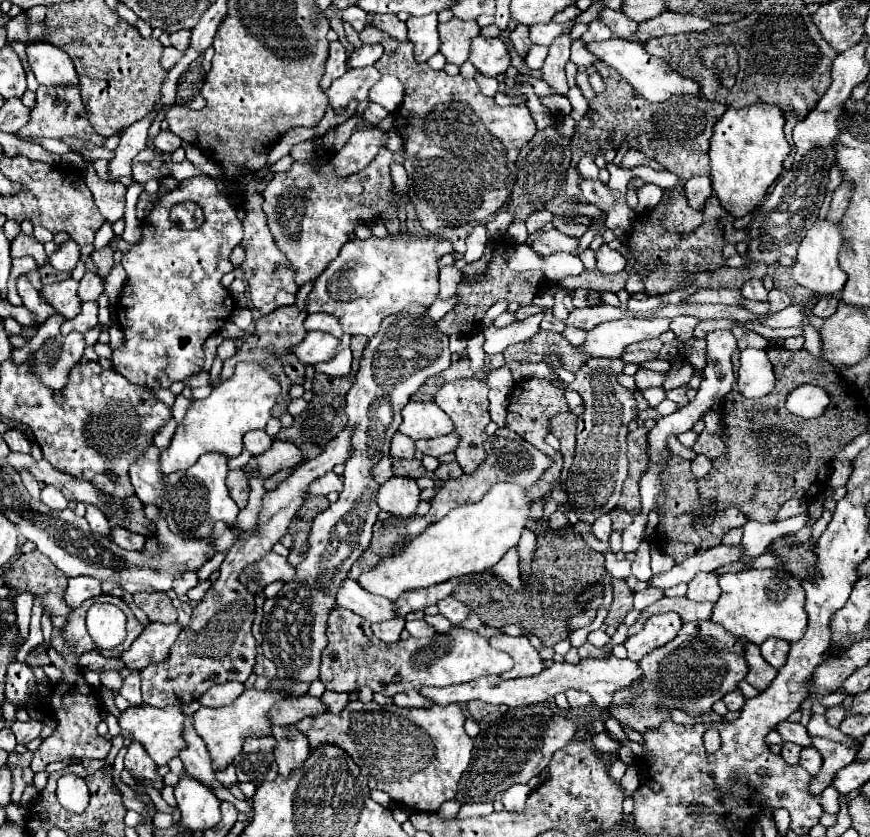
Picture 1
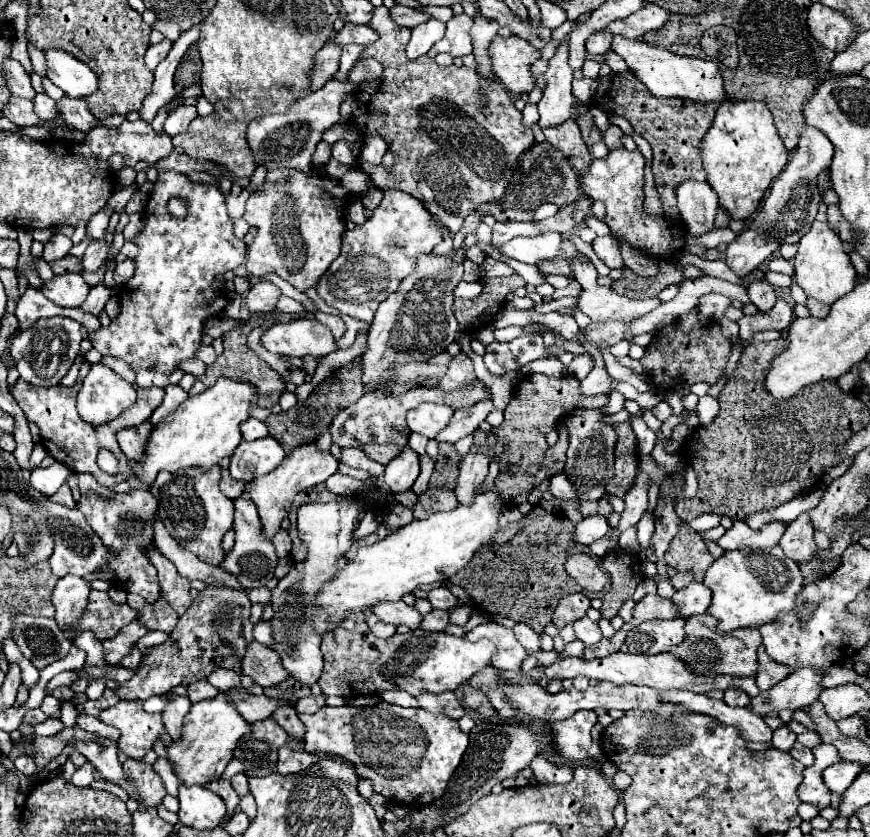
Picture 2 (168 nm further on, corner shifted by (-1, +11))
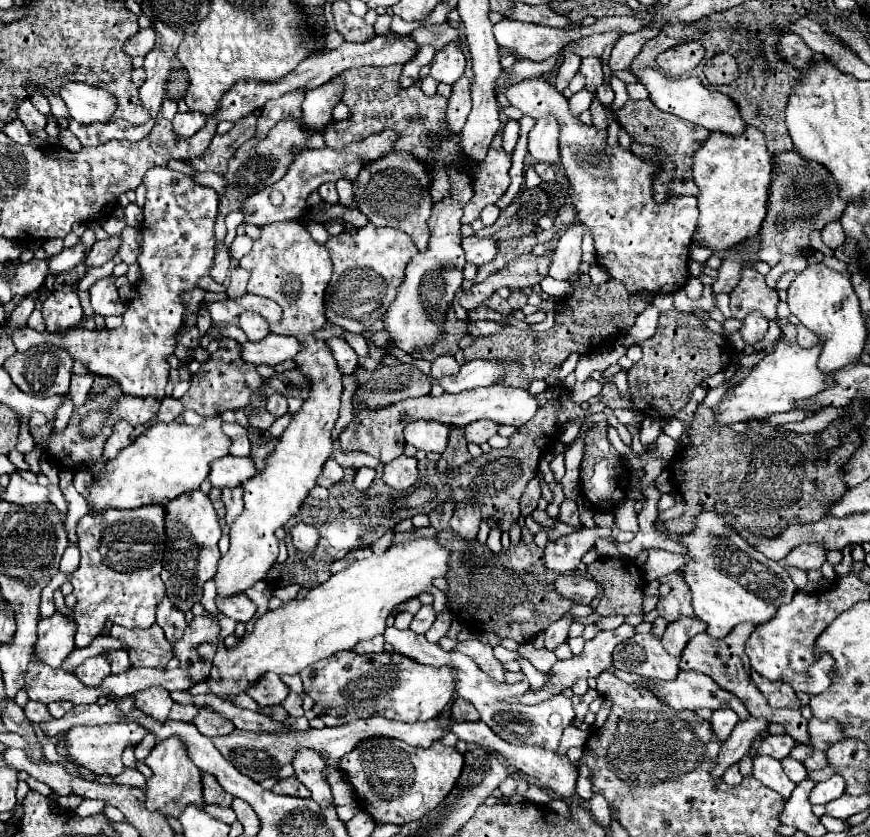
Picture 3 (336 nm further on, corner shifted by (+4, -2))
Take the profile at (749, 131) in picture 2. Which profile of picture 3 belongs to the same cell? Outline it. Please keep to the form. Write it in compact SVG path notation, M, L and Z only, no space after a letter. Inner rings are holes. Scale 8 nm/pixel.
M747 127L741 137L711 133L693 157L693 179L699 187L699 223L691 239L695 245L727 251L759 233L771 181L771 155L765 145L765 135L759 129Z

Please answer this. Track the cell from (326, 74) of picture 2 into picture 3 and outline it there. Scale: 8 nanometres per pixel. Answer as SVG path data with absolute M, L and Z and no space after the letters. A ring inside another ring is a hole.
M291 91L279 99L267 101L263 107L263 113L257 121L257 131L255 137L267 137L267 131L279 123L279 121L287 121L287 119L299 119L301 117L301 103L303 103L303 95L305 91Z

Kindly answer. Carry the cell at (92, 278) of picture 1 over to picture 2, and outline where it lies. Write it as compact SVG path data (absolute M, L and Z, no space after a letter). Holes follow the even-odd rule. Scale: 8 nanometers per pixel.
M94 240L86 252L84 252L84 258L82 258L82 264L84 264L84 272L96 272L104 260L108 256L108 244L106 240Z

